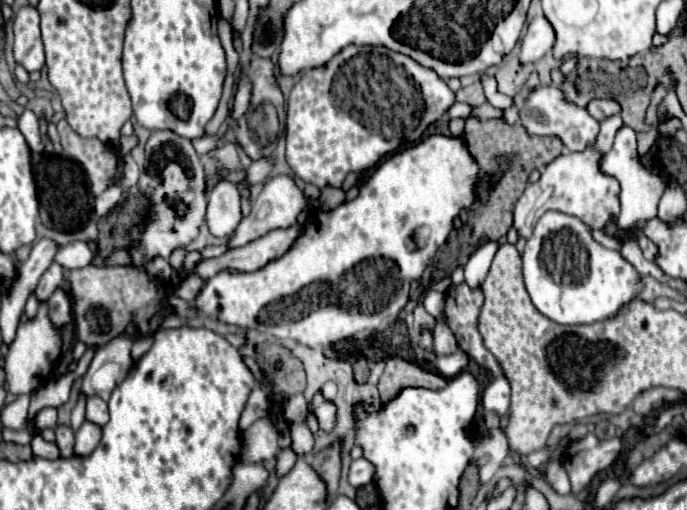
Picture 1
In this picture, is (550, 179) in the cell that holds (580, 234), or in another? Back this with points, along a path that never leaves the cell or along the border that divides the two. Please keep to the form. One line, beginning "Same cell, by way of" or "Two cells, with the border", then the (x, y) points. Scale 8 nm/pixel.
Two cells, with the border (533, 230), (540, 217), (546, 211), (551, 210), (561, 211), (562, 213), (578, 217), (578, 219), (581, 219), (593, 230)

